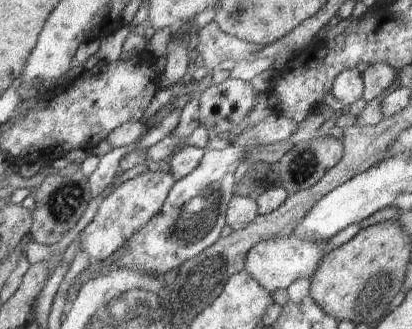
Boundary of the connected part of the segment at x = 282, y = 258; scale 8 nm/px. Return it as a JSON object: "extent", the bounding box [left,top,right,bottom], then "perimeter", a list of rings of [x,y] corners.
{"extent":[243,235,327,293],"perimeter":[[[291,235],[285,238],[279,236],[279,238],[261,241],[252,246],[245,257],[243,267],[255,282],[259,282],[267,292],[274,293],[280,288],[283,290],[289,288],[295,280],[310,279],[313,274],[316,274],[317,266],[326,256],[325,248],[327,248],[327,241]]]}

